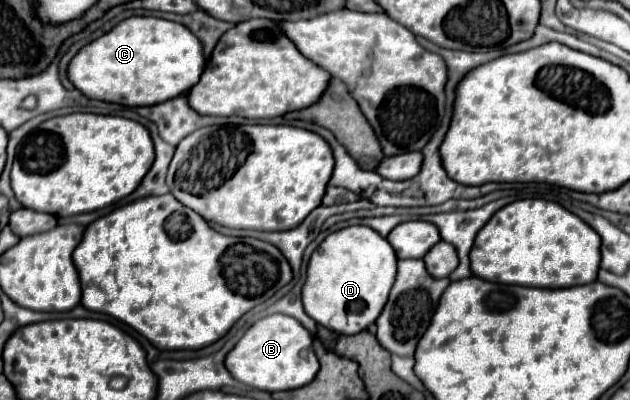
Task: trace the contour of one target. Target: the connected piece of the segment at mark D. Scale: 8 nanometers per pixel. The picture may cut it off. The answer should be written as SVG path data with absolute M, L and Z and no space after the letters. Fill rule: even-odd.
M348 226L324 238L314 250L302 286L306 314L328 330L356 334L366 330L382 312L396 278L394 248L368 226Z

